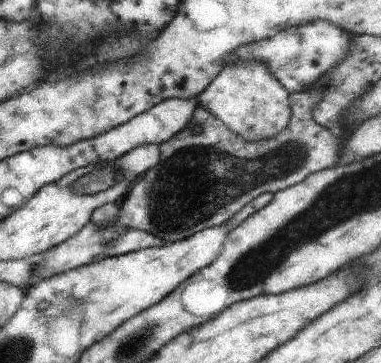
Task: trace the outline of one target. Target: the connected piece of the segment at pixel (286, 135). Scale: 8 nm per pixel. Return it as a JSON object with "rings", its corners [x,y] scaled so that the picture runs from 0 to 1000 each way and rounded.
{"rings":[[[850,242],[772,251],[759,275],[759,311],[764,314],[759,342],[751,342],[751,353],[740,353],[709,386],[646,386],[630,369],[614,369],[588,336],[551,314],[541,298],[520,289],[509,303],[509,317],[499,325],[499,344],[478,364],[467,364],[462,375],[451,375],[438,391],[417,399],[420,446],[349,507],[333,540],[312,562],[315,584],[310,584],[299,617],[262,628],[257,617],[236,612],[181,661],[110,697],[110,716],[94,733],[100,766],[108,771],[239,727],[278,689],[278,672],[289,661],[299,664],[310,645],[320,645],[325,634],[341,628],[415,650],[428,669],[486,661],[525,634],[598,614],[614,590],[688,534],[719,534],[740,526],[785,507],[814,479],[885,455],[898,444],[892,424],[903,413],[903,386],[871,358],[861,361],[840,342],[829,342],[819,325],[819,303],[845,275],[845,259],[850,259]]]}

